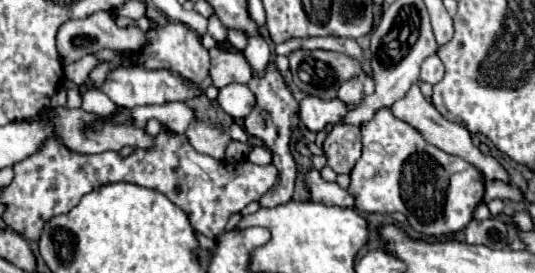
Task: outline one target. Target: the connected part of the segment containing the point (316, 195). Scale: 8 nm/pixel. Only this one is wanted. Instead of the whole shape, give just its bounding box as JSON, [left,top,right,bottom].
[306,170,354,208]

